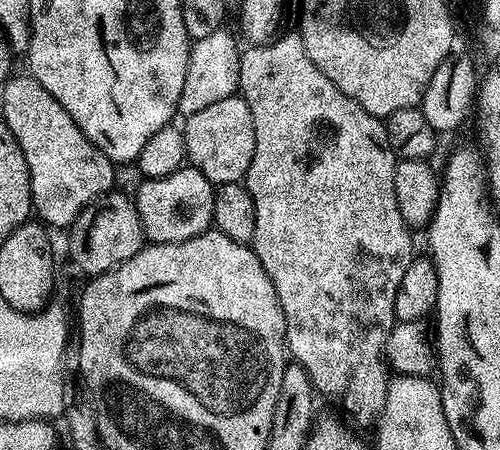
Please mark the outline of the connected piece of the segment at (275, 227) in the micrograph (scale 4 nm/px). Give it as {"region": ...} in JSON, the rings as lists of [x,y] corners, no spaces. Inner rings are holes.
{"region":[[[297,34],[280,35],[269,44],[257,44],[242,49],[239,59],[239,91],[243,101],[249,106],[249,114],[253,114],[253,162],[249,166],[245,183],[249,194],[253,198],[253,206],[257,210],[257,226],[253,230],[251,244],[254,247],[261,266],[265,266],[265,274],[273,282],[273,290],[277,290],[277,298],[281,302],[283,317],[287,323],[286,351],[290,359],[300,364],[311,379],[311,387],[316,393],[332,396],[343,403],[343,408],[351,412],[351,416],[359,424],[378,421],[387,397],[389,383],[389,365],[385,355],[389,334],[395,329],[395,299],[397,290],[401,286],[401,278],[405,278],[405,270],[409,270],[413,259],[411,253],[412,229],[409,228],[401,216],[397,206],[396,191],[394,189],[394,168],[397,157],[391,148],[387,137],[386,123],[378,116],[370,116],[353,98],[349,98],[305,54],[303,39]]]}

